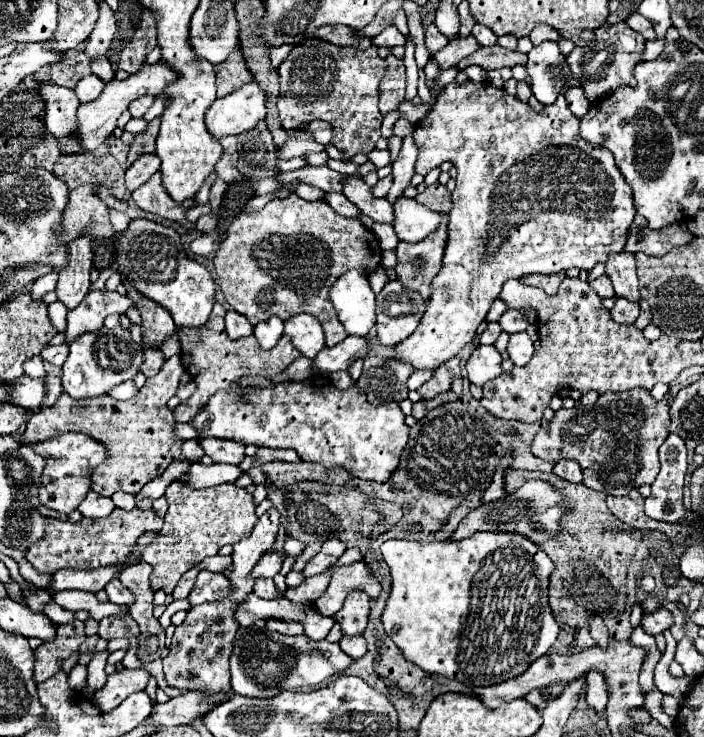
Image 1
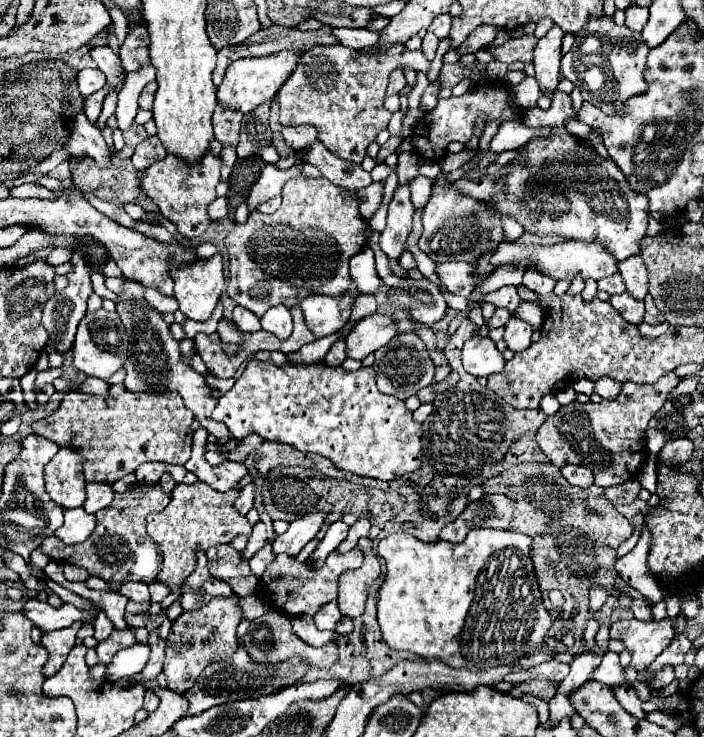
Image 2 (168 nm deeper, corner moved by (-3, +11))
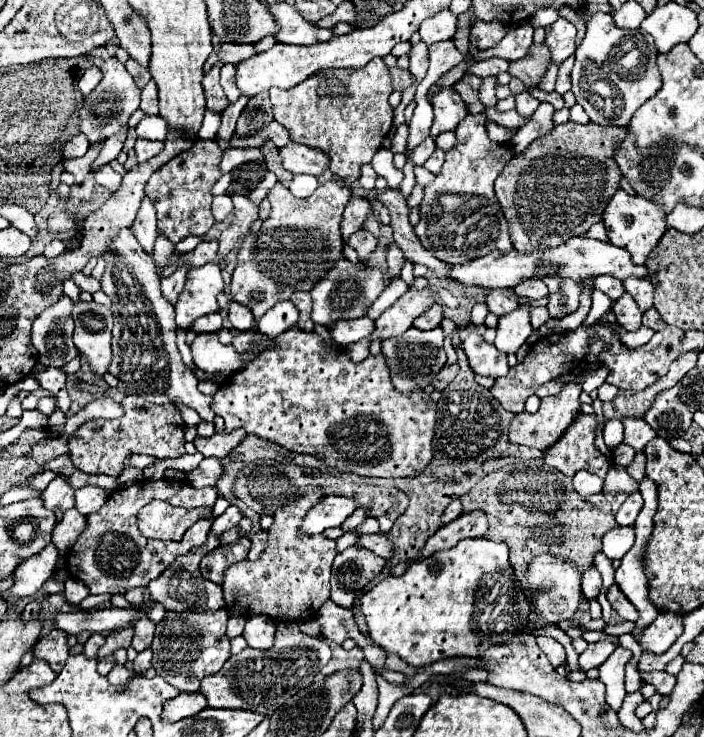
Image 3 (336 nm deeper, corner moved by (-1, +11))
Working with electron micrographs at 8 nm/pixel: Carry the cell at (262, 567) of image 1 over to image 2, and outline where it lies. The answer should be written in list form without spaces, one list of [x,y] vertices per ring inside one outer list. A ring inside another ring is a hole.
[[[314,511],[314,513],[302,515],[296,521],[292,521],[288,531],[274,539],[274,553],[276,555],[278,553],[298,555],[300,549],[318,535],[318,531],[320,531],[322,523],[326,521],[326,517],[328,517],[326,511]]]

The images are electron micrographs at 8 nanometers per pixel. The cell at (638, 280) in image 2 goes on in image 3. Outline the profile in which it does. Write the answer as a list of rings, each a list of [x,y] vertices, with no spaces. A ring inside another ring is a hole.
[[[634,277],[634,279],[626,279],[622,283],[624,283],[624,289],[634,297],[634,301],[638,303],[638,307],[642,311],[652,307],[652,289],[654,287],[652,287],[650,279],[646,279],[646,277],[642,277],[642,279]]]

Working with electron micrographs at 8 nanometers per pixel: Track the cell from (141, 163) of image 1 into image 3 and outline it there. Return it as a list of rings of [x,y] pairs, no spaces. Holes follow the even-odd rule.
[[[136,139],[136,157],[138,161],[148,161],[154,155],[158,155],[164,149],[164,141],[148,141],[148,139]]]

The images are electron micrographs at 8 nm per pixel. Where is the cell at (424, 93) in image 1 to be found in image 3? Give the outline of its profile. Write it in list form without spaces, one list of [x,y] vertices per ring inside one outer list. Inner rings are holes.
[[[278,3],[270,7],[270,11],[274,13],[278,25],[276,39],[280,43],[312,45],[320,41],[330,41],[334,37],[334,29],[320,29],[314,23],[306,23],[306,19],[302,19],[298,11],[286,3]]]

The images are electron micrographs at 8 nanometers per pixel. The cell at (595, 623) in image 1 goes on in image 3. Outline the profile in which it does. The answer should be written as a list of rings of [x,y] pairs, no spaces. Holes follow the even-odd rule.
[[[596,567],[586,569],[582,575],[582,593],[586,595],[586,599],[596,599],[600,589],[602,589],[602,579],[598,569]]]

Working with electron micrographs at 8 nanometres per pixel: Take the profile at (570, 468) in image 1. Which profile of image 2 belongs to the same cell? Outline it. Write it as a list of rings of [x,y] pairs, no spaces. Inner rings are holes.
[[[566,465],[562,469],[562,475],[568,479],[568,483],[572,485],[578,485],[582,489],[586,489],[588,485],[594,483],[594,477],[592,477],[592,471],[588,467],[580,467],[580,465]]]

